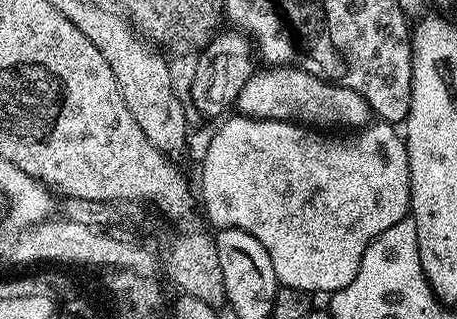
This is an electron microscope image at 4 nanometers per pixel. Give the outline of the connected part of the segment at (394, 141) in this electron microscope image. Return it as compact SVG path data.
M234 116L215 135L211 138L211 143L207 146L207 155L203 158L203 198L201 194L201 206L207 209L207 218L215 225L215 228L224 230L240 230L241 232L249 232L249 236L253 236L253 240L257 240L257 244L261 244L261 248L265 248L269 252L269 260L273 260L273 272L277 272L277 280L280 286L288 286L289 288L297 288L314 292L316 295L330 295L332 292L345 288L349 284L349 280L353 280L353 276L357 276L357 268L361 268L361 256L365 256L365 248L369 248L369 244L377 236L381 236L381 232L385 232L385 228L393 228L393 224L397 224L402 218L408 217L411 209L411 177L409 176L409 156L407 155L407 143L404 135L399 134L394 125L388 124L382 120L376 121L374 124L368 124L358 132L351 132L348 138L330 138L330 133L320 132L315 128L308 128L298 122L278 122L277 120L269 120L268 118L252 118L250 116Z

